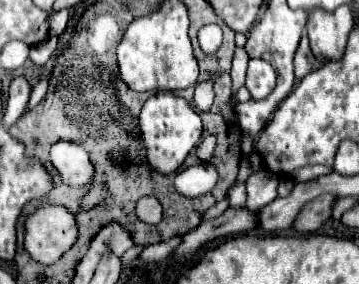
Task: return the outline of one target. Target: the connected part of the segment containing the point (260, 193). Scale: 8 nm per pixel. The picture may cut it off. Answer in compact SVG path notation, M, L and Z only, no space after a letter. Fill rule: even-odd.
M259 170L249 176L245 182L247 186L247 208L249 210L261 210L277 196L277 184L279 176L271 170Z

